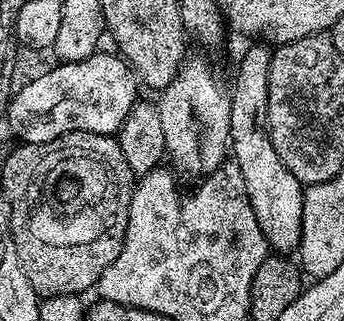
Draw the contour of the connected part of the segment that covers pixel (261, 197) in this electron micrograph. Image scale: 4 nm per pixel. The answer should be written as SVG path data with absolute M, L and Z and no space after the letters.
M250 44L250 47L242 54L238 62L238 75L235 76L234 90L229 91L230 96L230 145L232 161L240 168L244 176L244 184L248 188L248 200L252 200L252 212L256 212L256 220L260 223L260 232L264 232L266 245L271 251L283 256L297 251L302 235L302 213L304 212L304 185L300 180L292 176L288 168L284 166L280 157L269 139L266 126L266 113L268 112L268 86L269 64L271 47L266 44Z

